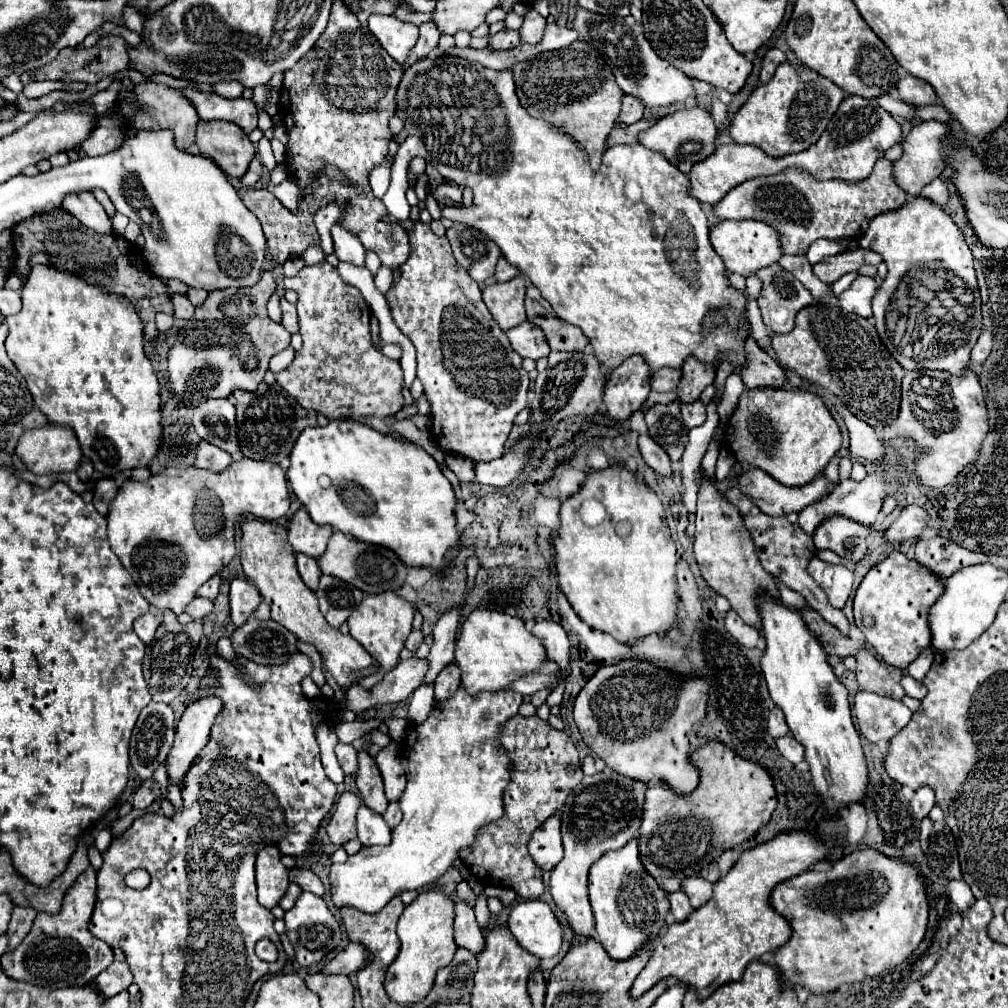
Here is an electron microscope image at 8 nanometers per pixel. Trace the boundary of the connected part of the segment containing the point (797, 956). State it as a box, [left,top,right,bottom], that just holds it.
[771,848,929,994]

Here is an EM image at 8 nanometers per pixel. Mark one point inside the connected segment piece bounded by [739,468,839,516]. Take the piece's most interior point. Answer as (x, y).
(776, 499)

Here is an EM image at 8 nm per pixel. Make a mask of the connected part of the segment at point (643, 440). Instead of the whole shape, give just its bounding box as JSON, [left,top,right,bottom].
[639,434,673,478]

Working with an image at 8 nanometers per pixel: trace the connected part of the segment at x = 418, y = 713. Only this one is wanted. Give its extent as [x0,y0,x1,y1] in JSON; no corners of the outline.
[409,684,435,724]

